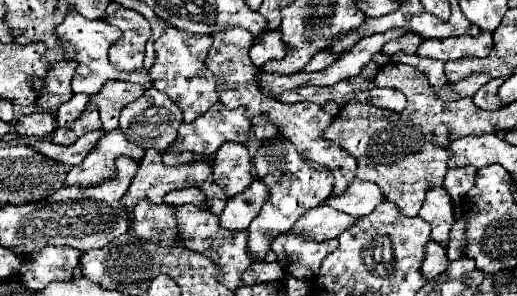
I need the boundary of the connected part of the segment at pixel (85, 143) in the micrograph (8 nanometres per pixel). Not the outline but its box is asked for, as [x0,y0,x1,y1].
[29,130,103,166]

